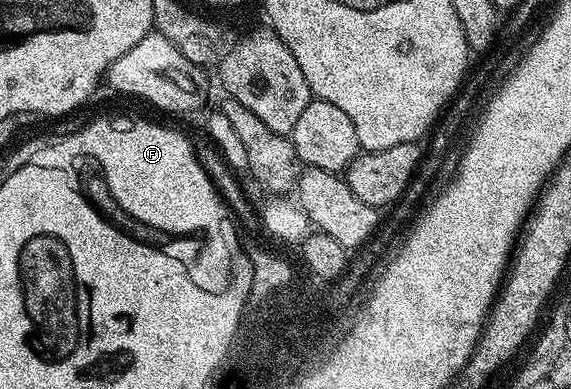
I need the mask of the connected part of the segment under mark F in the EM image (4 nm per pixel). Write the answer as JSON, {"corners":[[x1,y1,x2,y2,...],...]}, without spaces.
{"corners":[[100,118,58,140,42,146,35,145,29,164,69,173,73,162,80,156,91,157,100,166,99,171,112,191,114,201,137,221,158,228,171,236,184,236,180,234,192,232,216,234,223,229,221,226,226,216,228,217,228,206,208,178,207,172,200,166,193,141,190,142,182,133,152,122,142,122,124,129,112,118]]}

